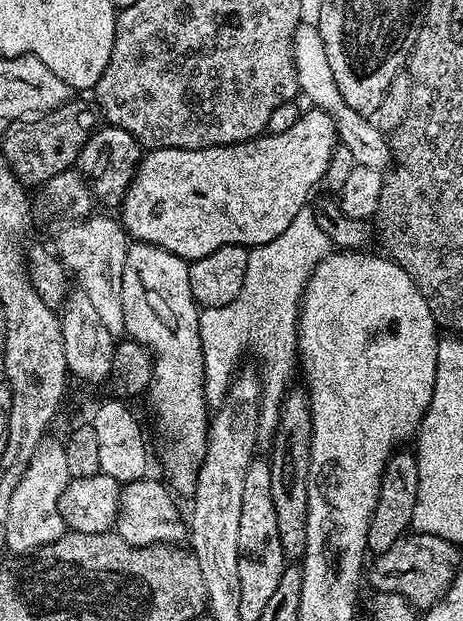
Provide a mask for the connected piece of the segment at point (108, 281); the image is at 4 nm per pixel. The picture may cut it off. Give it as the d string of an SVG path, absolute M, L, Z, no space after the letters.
M93 214L87 220L73 220L63 225L65 228L56 236L54 251L64 267L74 273L79 291L90 298L90 306L98 313L98 318L114 338L125 335L126 314L122 314L122 270L126 264L126 254L130 237L124 231L119 219Z

